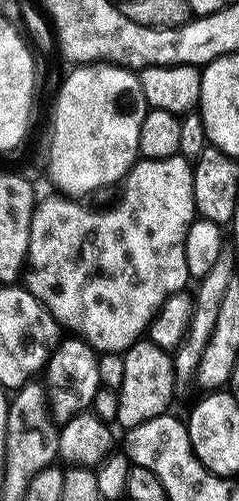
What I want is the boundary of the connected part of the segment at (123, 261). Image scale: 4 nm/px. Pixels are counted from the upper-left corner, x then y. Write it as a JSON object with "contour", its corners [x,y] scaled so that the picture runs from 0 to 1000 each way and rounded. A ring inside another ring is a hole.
{"contour":[[[762,309],[690,313],[686,317],[586,315],[552,329],[531,343],[531,355],[510,359],[515,397],[481,405],[452,421],[377,421],[364,413],[343,413],[343,403],[297,393],[268,393],[247,385],[213,385],[201,397],[167,395],[146,409],[146,423],[121,449],[121,497],[113,499],[113,521],[88,543],[92,571],[113,575],[113,583],[146,595],[176,613],[192,613],[197,623],[226,633],[251,655],[280,653],[301,671],[360,681],[402,705],[523,705],[561,685],[577,685],[603,675],[607,663],[628,655],[640,633],[690,609],[724,585],[770,579],[787,571],[791,551],[774,529],[774,473],[791,465],[799,447],[824,435],[816,419],[816,395],[808,393],[808,325],[795,317],[770,317]]]}

